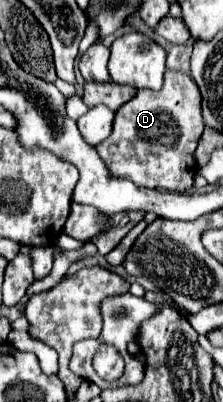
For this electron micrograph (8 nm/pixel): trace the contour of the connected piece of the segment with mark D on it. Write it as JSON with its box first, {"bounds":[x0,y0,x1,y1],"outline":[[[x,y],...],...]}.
{"bounds":[96,70,204,192],"outline":[[[166,70],[162,90],[158,90],[158,92],[138,90],[132,100],[128,100],[122,108],[118,108],[112,134],[102,144],[98,144],[96,150],[98,150],[100,158],[106,162],[106,166],[110,168],[112,176],[130,178],[130,180],[134,180],[134,184],[144,186],[144,188],[188,192],[192,188],[192,182],[194,182],[194,176],[198,170],[194,150],[196,150],[198,140],[204,130],[200,104],[202,104],[202,96],[200,96],[198,86],[194,84],[192,76],[182,70]]]}

